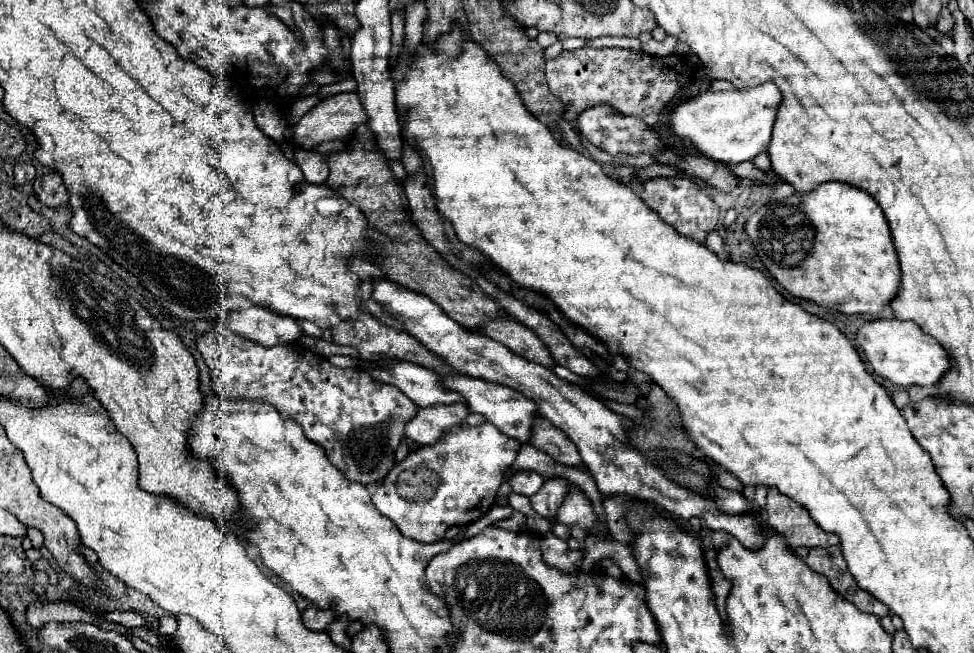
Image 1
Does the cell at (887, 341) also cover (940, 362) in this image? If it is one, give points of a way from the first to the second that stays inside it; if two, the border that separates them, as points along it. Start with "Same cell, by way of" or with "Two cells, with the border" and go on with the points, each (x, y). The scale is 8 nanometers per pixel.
Same cell, by way of (927, 353)

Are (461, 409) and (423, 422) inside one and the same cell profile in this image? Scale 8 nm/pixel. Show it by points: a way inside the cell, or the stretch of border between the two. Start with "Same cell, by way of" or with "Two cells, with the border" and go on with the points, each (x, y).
Same cell, by way of (445, 412), (422, 419)

